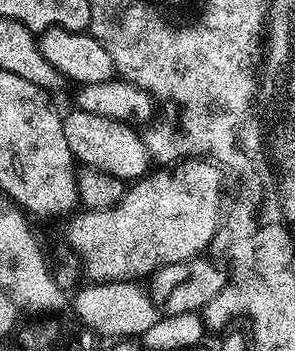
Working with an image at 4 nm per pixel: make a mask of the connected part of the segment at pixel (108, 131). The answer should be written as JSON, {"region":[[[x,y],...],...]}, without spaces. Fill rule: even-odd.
{"region":[[[71,110],[71,113],[63,116],[65,142],[69,142],[72,157],[80,165],[105,170],[105,174],[113,174],[124,182],[134,182],[149,172],[149,167],[147,168],[149,148],[143,145],[142,138],[131,128],[134,127],[124,121],[110,120],[101,114]]]}

